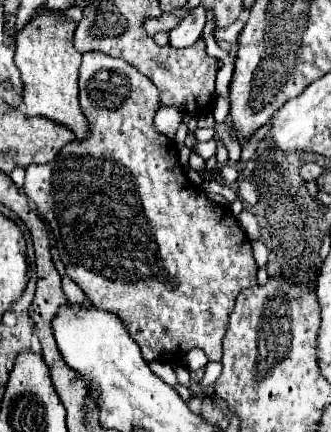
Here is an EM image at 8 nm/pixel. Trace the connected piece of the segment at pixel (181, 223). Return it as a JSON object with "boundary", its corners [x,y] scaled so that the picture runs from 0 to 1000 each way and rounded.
{"boundary":[[[257,120],[245,157],[239,157],[239,241],[245,241],[245,255],[269,282],[263,319],[251,319],[245,329],[227,333],[227,356],[172,356],[172,366],[148,380],[82,384],[69,444],[100,463],[118,500],[130,509],[142,509],[142,519],[154,523],[160,546],[166,546],[166,565],[172,565],[172,583],[178,583],[184,606],[196,611],[202,639],[257,671],[257,681],[281,694],[281,704],[293,713],[341,722],[366,736],[390,778],[420,796],[426,819],[444,838],[456,838],[456,833],[486,833],[486,838],[511,838],[511,843],[547,838],[553,824],[577,806],[607,806],[625,819],[631,836],[662,838],[674,819],[671,787],[686,766],[692,727],[704,718],[716,681],[728,671],[776,657],[776,644],[770,644],[776,611],[758,588],[758,565],[752,565],[734,528],[722,523],[716,505],[698,495],[698,486],[668,472],[637,468],[619,449],[607,449],[613,444],[607,435],[565,421],[565,407],[559,407],[559,394],[541,375],[541,356],[535,356],[529,333],[505,315],[480,310],[480,301],[462,287],[462,269],[480,245],[474,231],[480,231],[480,222],[474,222],[474,204],[462,199],[462,190],[444,176],[432,176],[426,167],[414,167],[396,148],[384,148],[378,139],[305,125],[305,120]]]}

